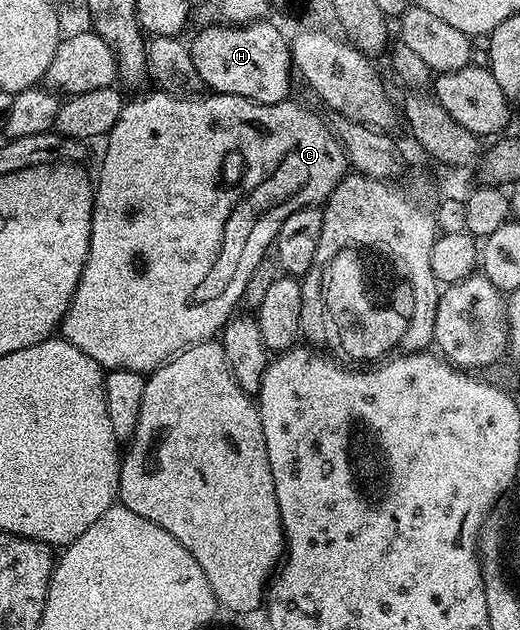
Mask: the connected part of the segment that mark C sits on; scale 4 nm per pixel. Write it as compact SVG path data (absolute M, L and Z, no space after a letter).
M158 91L147 99L127 102L123 106L116 125L104 139L106 152L102 155L98 179L96 175L88 257L76 293L60 324L61 338L88 353L88 357L92 357L92 361L104 369L149 373L184 348L213 340L221 332L235 314L234 306L243 302L248 277L252 277L256 265L260 265L260 261L267 256L269 251L266 250L275 246L280 225L300 209L325 204L338 182L348 174L348 160L342 140L332 127L330 131L329 125L316 112L294 102L254 103L239 95L217 93L206 93L203 99L177 99L166 91Z

